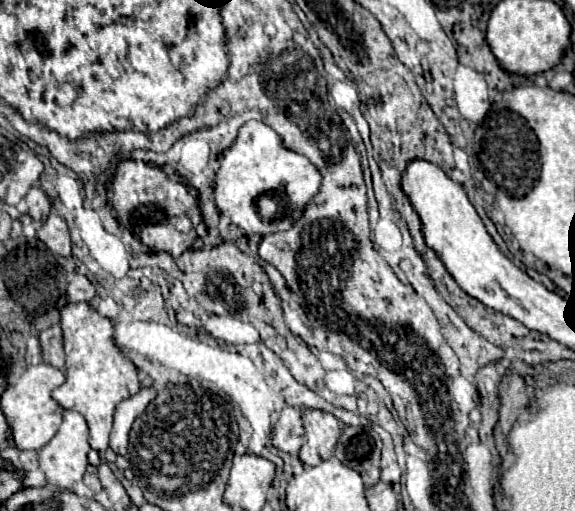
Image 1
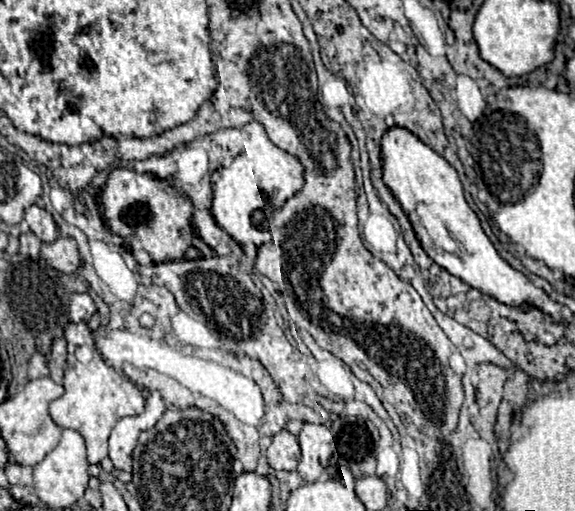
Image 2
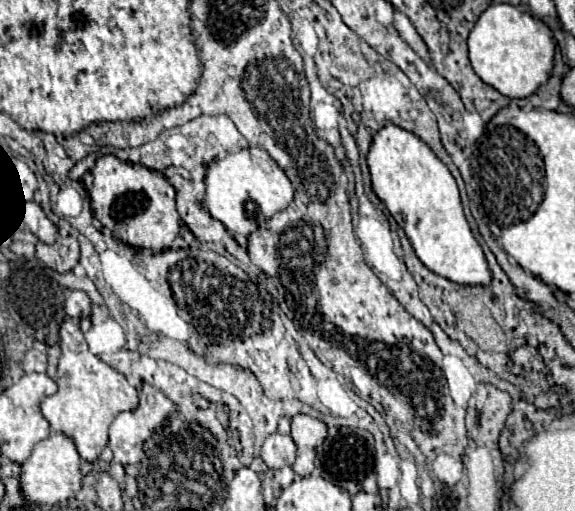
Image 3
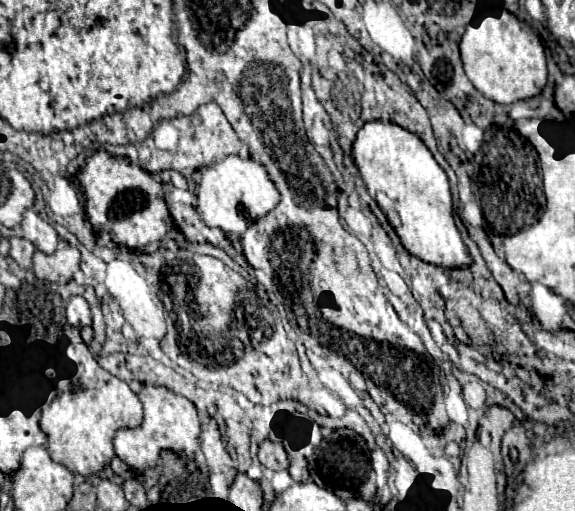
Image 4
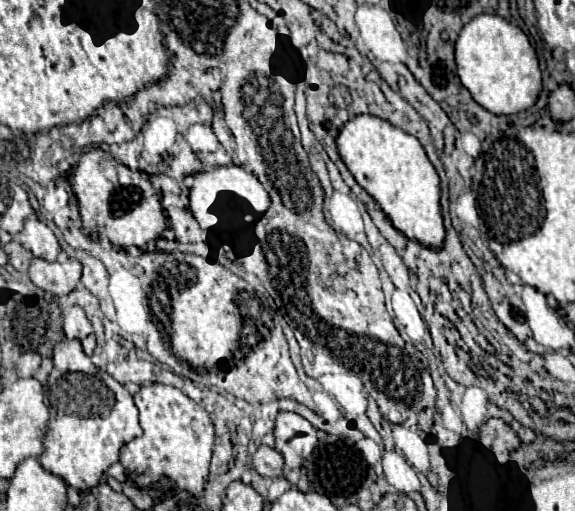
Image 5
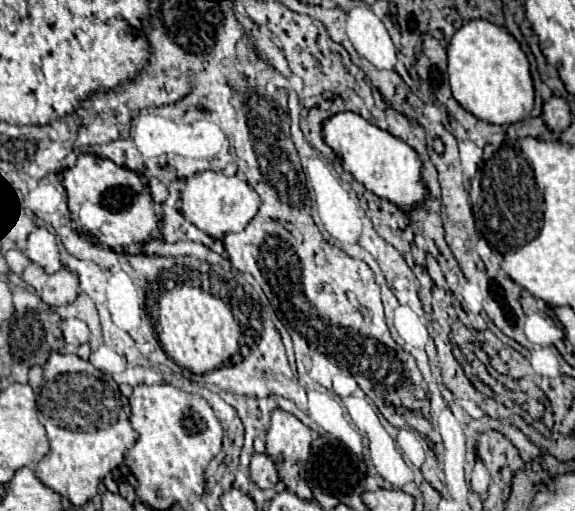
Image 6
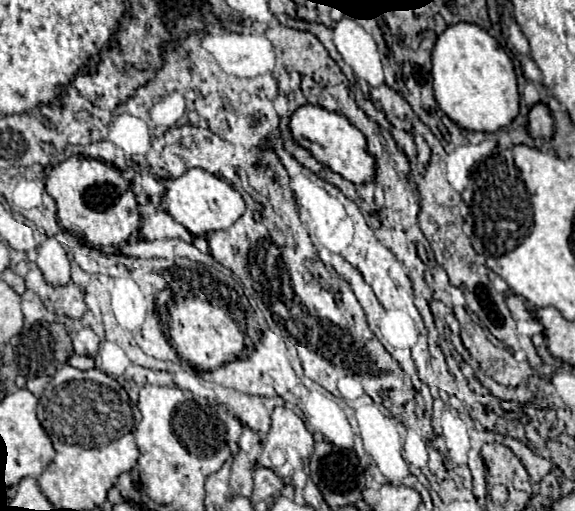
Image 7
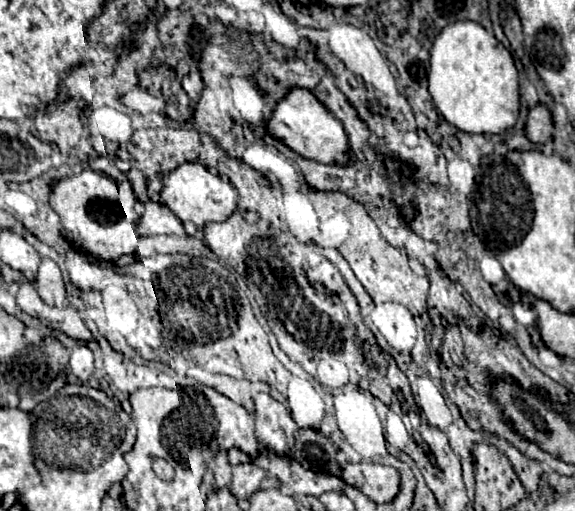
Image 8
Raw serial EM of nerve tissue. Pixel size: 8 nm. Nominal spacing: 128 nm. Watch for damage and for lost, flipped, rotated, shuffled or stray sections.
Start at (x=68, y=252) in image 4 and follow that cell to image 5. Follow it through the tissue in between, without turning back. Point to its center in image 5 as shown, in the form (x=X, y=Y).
(x=62, y=278)

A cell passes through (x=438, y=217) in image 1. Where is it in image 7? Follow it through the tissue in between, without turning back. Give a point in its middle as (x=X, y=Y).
(x=336, y=142)

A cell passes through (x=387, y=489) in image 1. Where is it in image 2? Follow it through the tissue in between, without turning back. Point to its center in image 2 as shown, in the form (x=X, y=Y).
(x=372, y=491)

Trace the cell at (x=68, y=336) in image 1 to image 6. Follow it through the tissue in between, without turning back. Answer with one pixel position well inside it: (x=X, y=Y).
(x=88, y=422)

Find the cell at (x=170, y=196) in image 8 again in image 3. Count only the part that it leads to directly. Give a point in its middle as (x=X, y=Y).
(x=245, y=188)

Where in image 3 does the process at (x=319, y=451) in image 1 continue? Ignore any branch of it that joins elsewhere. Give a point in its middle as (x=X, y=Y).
(x=309, y=433)

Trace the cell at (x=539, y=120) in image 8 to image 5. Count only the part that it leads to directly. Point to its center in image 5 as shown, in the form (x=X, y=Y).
(x=564, y=105)

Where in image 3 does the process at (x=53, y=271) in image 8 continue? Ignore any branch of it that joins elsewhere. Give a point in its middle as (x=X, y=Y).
(x=36, y=220)

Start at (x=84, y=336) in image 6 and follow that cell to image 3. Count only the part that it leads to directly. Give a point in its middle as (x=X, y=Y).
(x=78, y=305)

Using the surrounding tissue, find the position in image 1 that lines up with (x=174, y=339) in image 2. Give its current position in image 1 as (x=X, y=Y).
(x=172, y=328)

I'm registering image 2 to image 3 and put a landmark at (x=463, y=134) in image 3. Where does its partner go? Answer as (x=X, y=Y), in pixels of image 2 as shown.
(x=461, y=123)

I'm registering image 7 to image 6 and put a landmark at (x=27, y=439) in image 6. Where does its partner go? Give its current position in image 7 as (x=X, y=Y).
(x=35, y=442)

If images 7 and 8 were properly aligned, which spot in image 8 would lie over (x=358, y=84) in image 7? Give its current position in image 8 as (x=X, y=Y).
(x=362, y=75)

